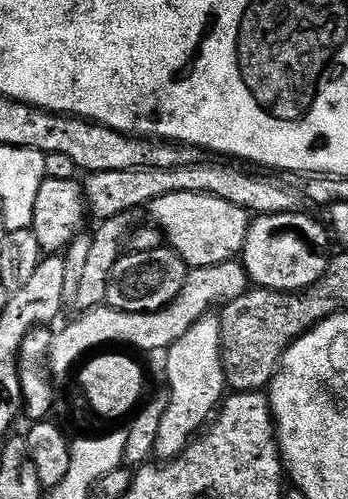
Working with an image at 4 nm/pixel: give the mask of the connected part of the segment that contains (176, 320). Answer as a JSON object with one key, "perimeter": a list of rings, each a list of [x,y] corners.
{"perimeter":[[[231,260],[215,266],[193,267],[186,275],[184,288],[180,288],[180,296],[176,296],[174,303],[165,310],[141,314],[140,312],[120,312],[116,308],[105,305],[79,313],[77,315],[79,318],[75,322],[68,323],[62,331],[59,329],[55,333],[48,355],[49,373],[57,376],[57,374],[68,373],[70,369],[73,371],[91,352],[99,348],[113,347],[110,346],[113,342],[119,342],[122,345],[119,347],[122,348],[135,346],[138,350],[165,352],[172,344],[176,344],[176,340],[180,340],[180,336],[184,336],[184,332],[188,332],[188,328],[192,328],[192,324],[196,324],[196,320],[209,315],[214,310],[213,306],[215,308],[225,306],[227,302],[245,294],[251,286],[245,266],[241,261]]]}

